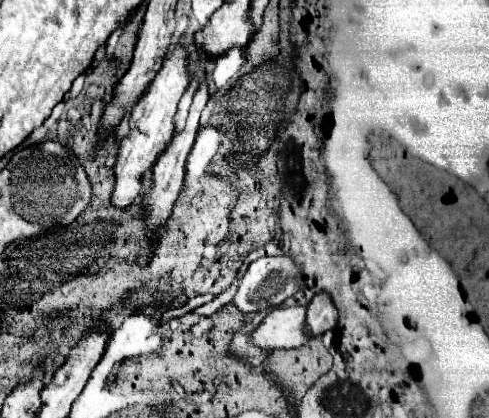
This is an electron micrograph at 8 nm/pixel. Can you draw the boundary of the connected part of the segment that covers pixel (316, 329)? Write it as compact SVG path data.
M318 292L308 304L306 332L310 336L318 336L324 334L326 330L336 328L336 324L338 324L338 308L334 306L328 292Z

